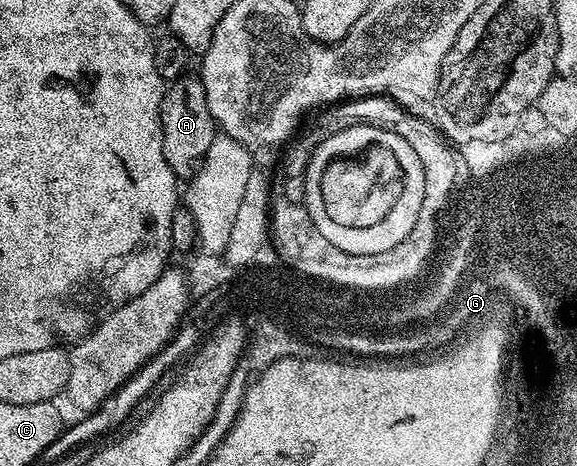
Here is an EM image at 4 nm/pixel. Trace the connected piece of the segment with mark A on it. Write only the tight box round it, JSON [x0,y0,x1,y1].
[162,76,216,180]

